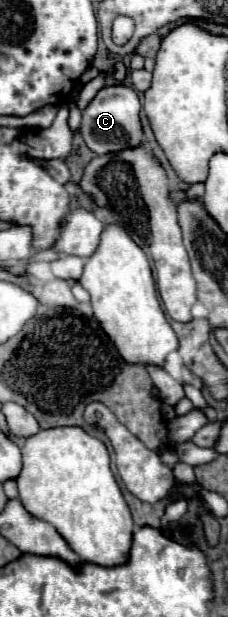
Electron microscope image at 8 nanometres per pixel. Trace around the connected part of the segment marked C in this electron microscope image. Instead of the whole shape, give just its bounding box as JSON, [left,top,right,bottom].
[79,84,143,154]

